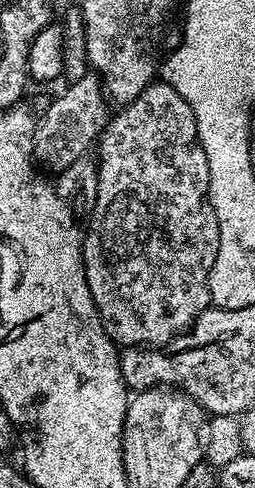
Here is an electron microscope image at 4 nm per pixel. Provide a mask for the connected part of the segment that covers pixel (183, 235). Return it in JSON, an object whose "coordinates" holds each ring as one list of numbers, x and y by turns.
{"coordinates":[[154,81,134,102,128,103,122,110,125,110,122,114,116,113,110,119,109,125,105,127,99,139,101,167,98,168,97,174,95,173,95,219,97,218,97,222,88,223,85,235,83,247,85,279,91,296,95,300,97,314,112,342,116,342,121,348,165,348,177,335,184,334,192,326,193,321,211,306,209,273,219,252,219,224,209,203,207,156,197,142,197,121,191,112,191,106,166,82]]}

